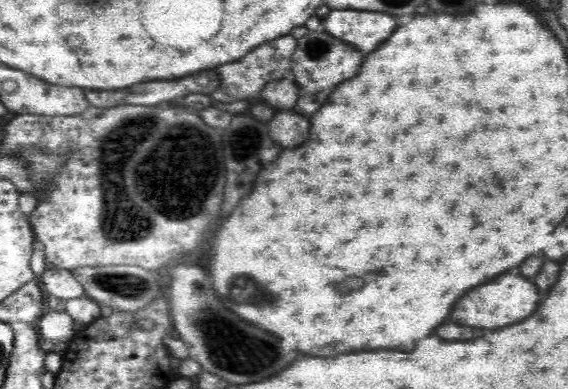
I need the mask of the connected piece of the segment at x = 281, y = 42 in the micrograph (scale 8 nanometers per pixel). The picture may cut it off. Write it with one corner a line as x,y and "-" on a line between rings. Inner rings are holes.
288,33
249,50
244,58
236,60
236,62
230,62
228,66
218,66
220,86
214,94
210,94
211,100
213,102
224,102
224,104
230,104
230,102
236,102
236,100
251,100
272,80
288,78
294,81
295,76
291,66
296,47
297,39

